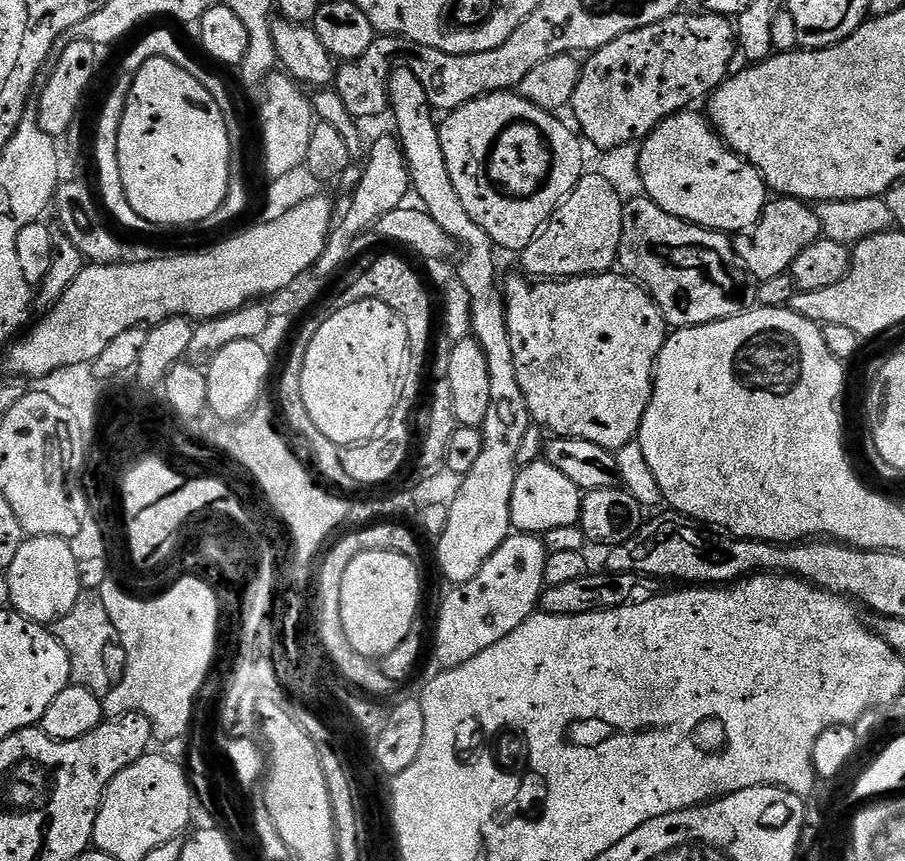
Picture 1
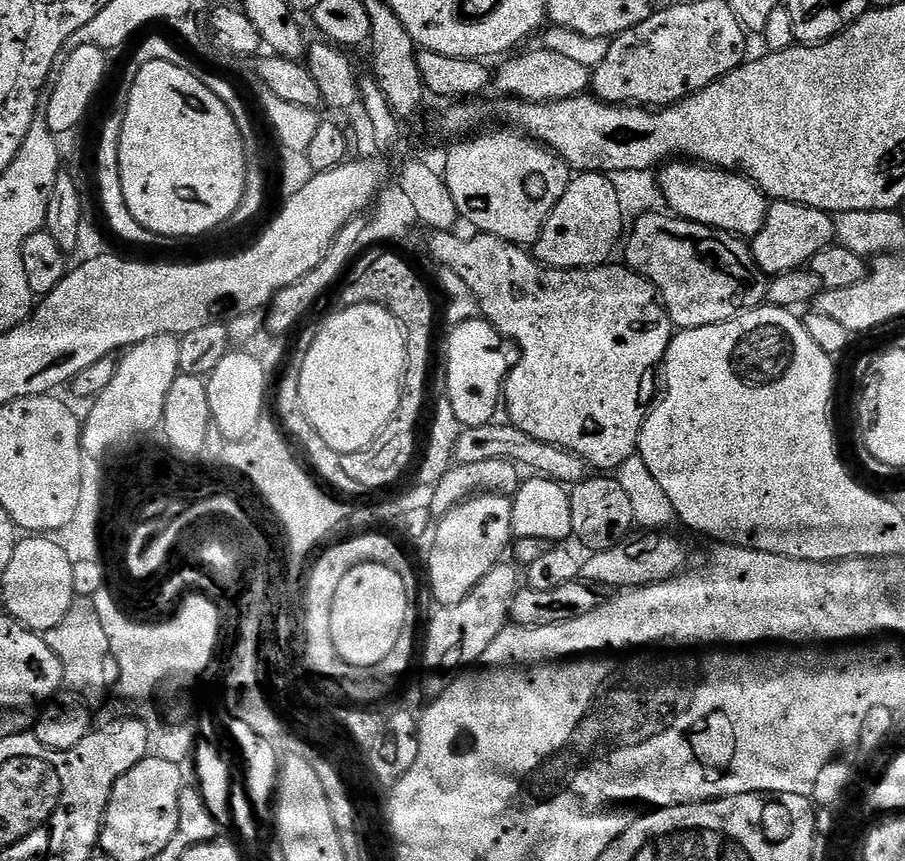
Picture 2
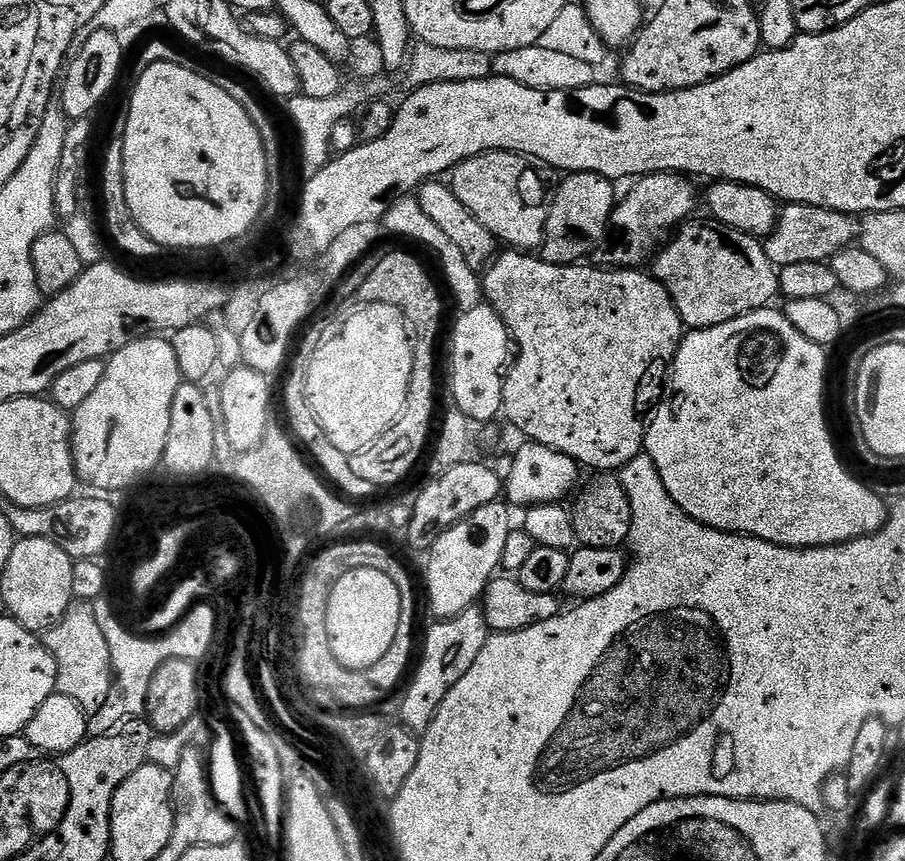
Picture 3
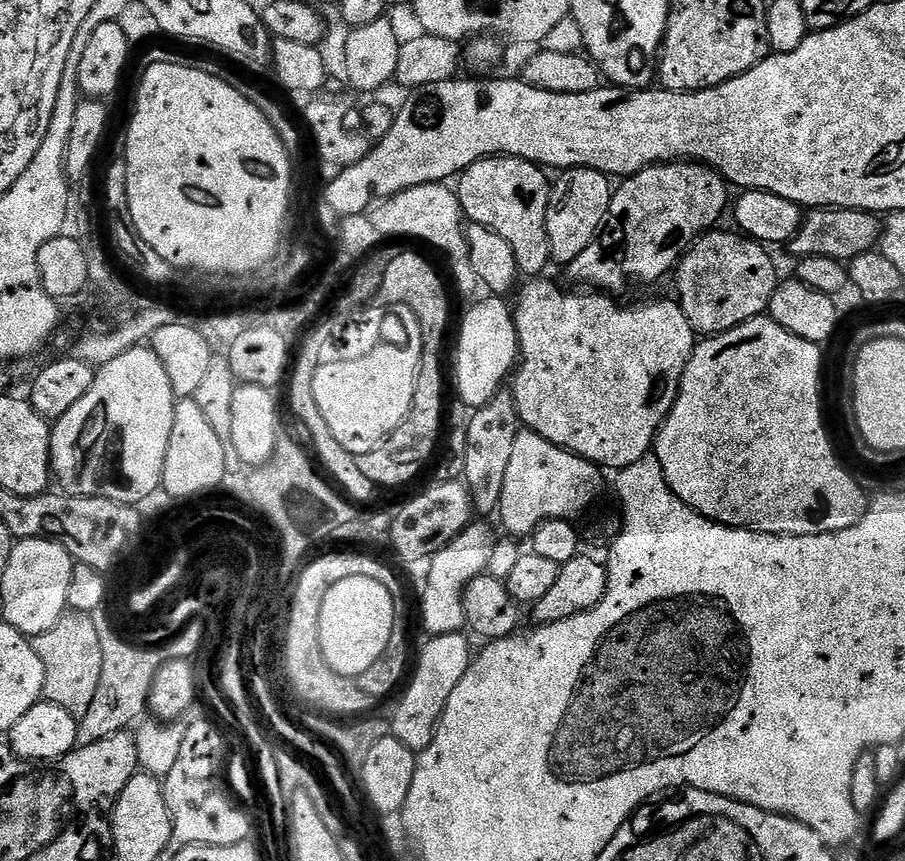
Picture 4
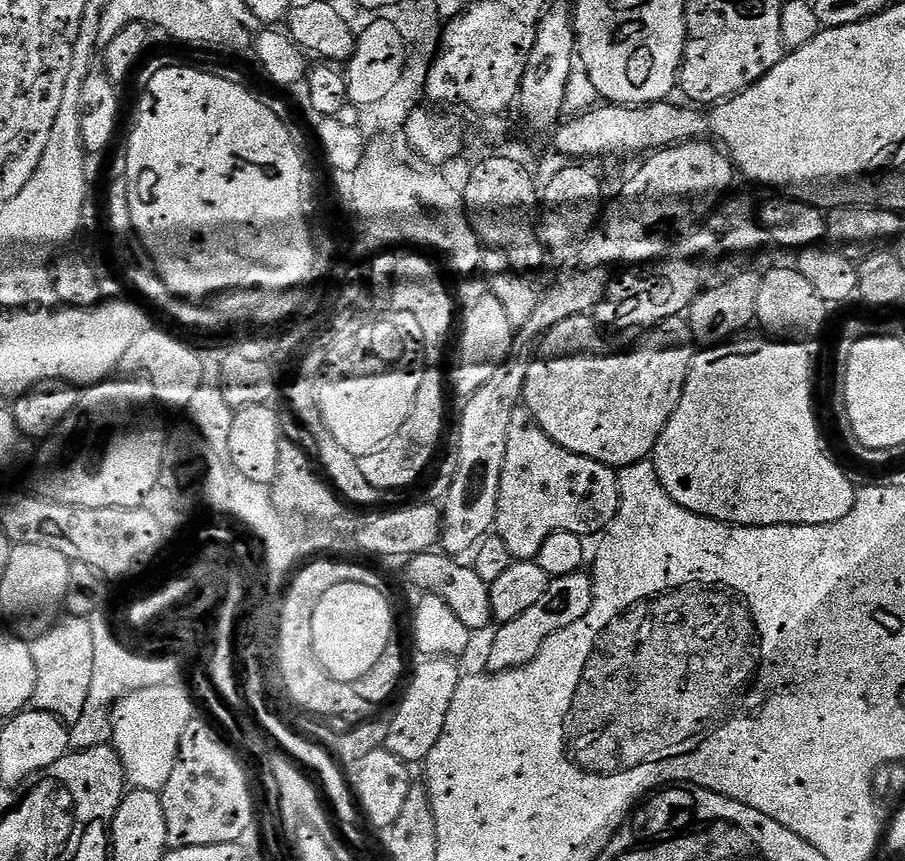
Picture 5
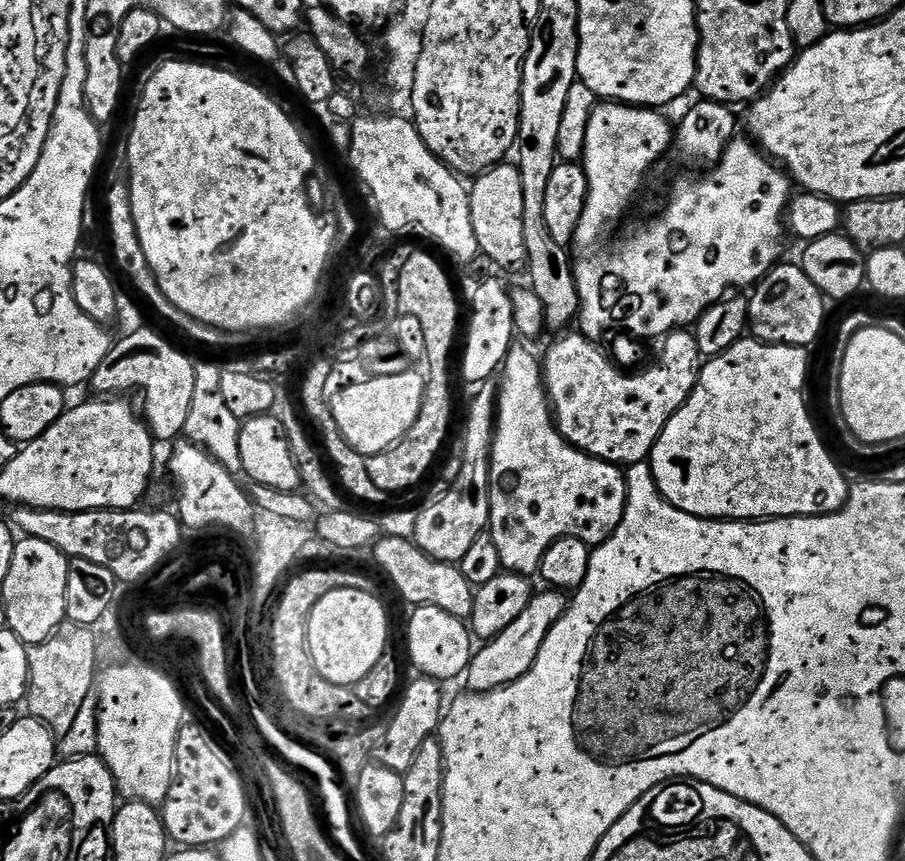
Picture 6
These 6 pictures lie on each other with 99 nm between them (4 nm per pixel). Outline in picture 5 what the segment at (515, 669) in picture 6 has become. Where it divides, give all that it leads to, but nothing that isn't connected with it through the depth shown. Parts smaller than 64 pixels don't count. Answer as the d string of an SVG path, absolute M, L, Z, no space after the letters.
M587 571L549 579L546 594L542 594L542 598L538 598L538 602L534 602L526 614L518 614L518 618L497 627L496 637L488 648L487 671L495 674L528 664L555 632L578 622L578 618L586 618L586 610L590 610L591 605L592 577Z

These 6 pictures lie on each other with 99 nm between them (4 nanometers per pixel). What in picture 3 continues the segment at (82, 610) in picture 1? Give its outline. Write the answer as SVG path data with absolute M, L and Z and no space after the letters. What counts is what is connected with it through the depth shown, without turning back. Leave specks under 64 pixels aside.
M72 603L64 617L43 633L42 639L56 663L56 691L72 698L86 713L102 710L102 702L106 702L112 685L112 659L106 634L102 634L102 626L94 618L92 604Z

